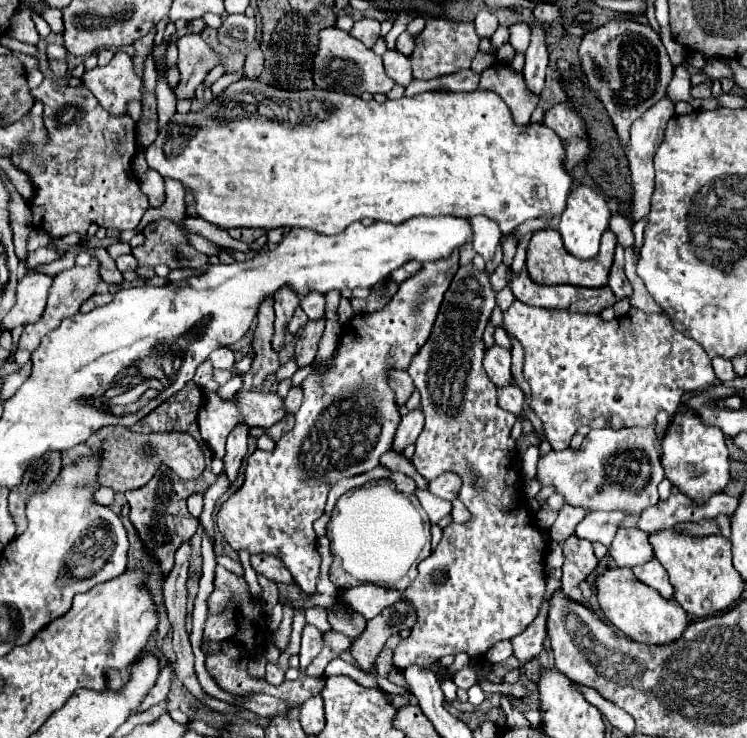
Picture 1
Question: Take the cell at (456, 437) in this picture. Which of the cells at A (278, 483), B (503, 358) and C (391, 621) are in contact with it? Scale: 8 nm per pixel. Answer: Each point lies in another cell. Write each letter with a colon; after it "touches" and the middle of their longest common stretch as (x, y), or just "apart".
A: touches (435, 319)
B: touches (485, 370)
C: touches (394, 603)

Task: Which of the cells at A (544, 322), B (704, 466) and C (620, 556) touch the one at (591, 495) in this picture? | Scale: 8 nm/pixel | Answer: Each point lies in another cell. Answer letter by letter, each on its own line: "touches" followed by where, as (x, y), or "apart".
A: touches (622, 427)
B: touches (662, 466)
C: touches (628, 527)

